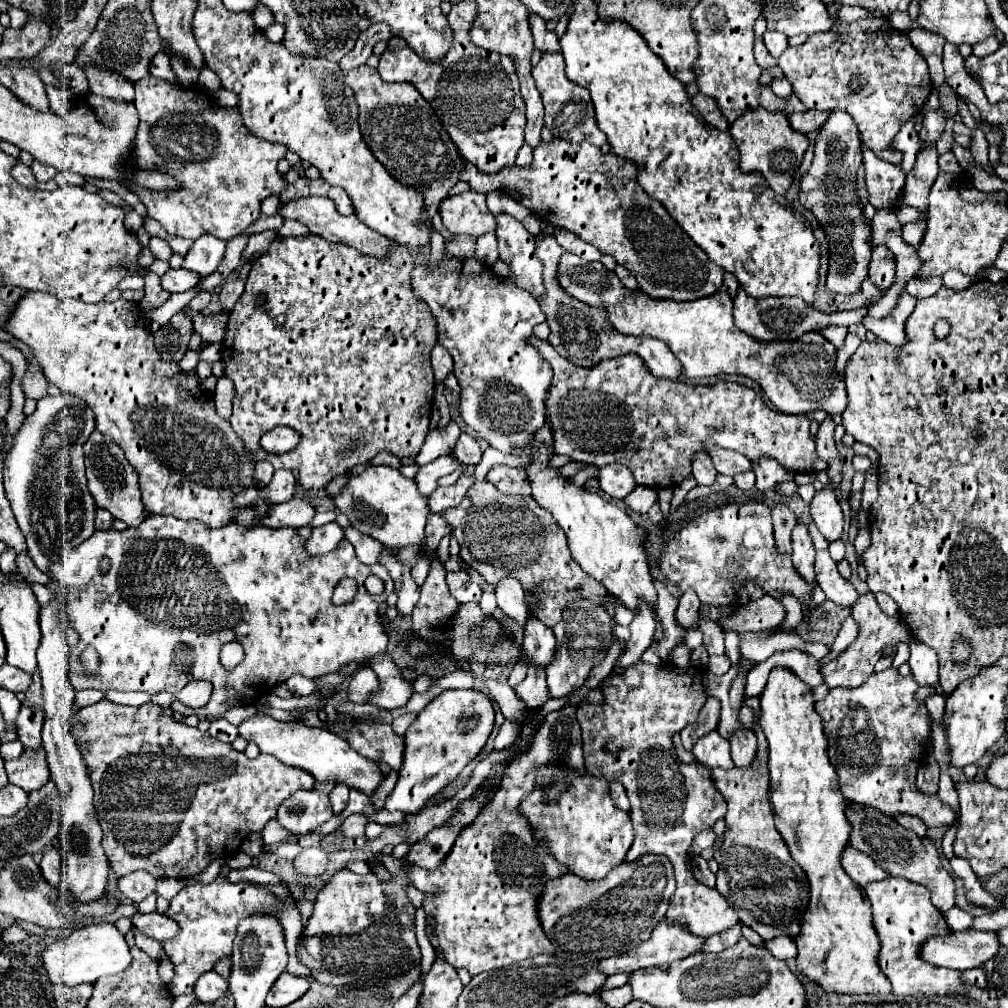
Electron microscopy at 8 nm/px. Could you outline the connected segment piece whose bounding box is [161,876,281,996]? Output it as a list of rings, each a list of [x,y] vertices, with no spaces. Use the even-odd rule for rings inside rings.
[[[217,876],[217,880],[211,884],[185,886],[169,902],[169,908],[165,914],[171,920],[175,920],[179,926],[179,932],[175,938],[161,942],[165,954],[175,964],[175,978],[173,978],[175,982],[169,984],[171,994],[173,994],[173,990],[175,990],[175,996],[193,992],[195,980],[203,972],[213,970],[213,966],[219,958],[225,958],[231,954],[237,922],[241,918],[245,918],[245,914],[253,914],[253,910],[273,910],[273,914],[277,914],[277,916],[281,914],[279,902],[269,890],[265,890],[253,882],[231,884],[223,876]]]

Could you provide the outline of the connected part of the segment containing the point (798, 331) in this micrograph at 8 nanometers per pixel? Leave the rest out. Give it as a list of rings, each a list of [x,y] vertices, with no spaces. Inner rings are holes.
[[[743,290],[737,292],[735,296],[735,312],[733,320],[735,326],[749,334],[751,338],[759,342],[775,342],[775,340],[799,340],[805,332],[815,332],[823,330],[827,326],[851,326],[861,322],[861,318],[867,314],[867,304],[861,310],[853,312],[835,312],[835,314],[823,314],[815,310],[811,304],[805,304],[799,297],[765,297],[749,298]],[[809,310],[809,314],[807,314]]]

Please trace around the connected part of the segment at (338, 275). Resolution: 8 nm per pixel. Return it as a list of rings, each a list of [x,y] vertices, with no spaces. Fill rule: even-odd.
[[[313,234],[299,236],[299,238],[289,238],[299,242],[299,252],[301,258],[273,258],[273,242],[269,250],[259,256],[249,272],[249,280],[245,284],[245,292],[237,300],[237,306],[229,314],[227,322],[227,334],[221,344],[221,360],[225,364],[225,376],[233,380],[235,384],[235,398],[233,398],[233,416],[231,416],[231,426],[235,434],[243,440],[245,446],[245,456],[251,458],[253,462],[267,460],[273,464],[273,468],[287,468],[287,470],[297,470],[299,474],[299,484],[305,490],[319,490],[323,488],[329,480],[335,476],[341,476],[349,472],[357,464],[367,464],[375,454],[387,450],[397,458],[415,458],[425,442],[425,436],[429,432],[429,416],[431,416],[431,406],[433,406],[433,390],[435,390],[435,380],[433,380],[433,370],[429,364],[429,354],[433,346],[437,344],[437,336],[433,334],[433,318],[429,318],[429,310],[413,298],[409,278],[413,270],[413,258],[407,252],[405,246],[399,246],[399,252],[391,250],[385,260],[379,260],[375,256],[361,254],[359,250],[353,250],[351,246],[345,244],[329,244],[323,238],[313,238]],[[259,294],[267,296],[265,306],[257,306],[255,298]],[[275,426],[291,426],[301,434],[301,442],[297,444],[295,450],[275,456],[267,454],[259,446],[259,438],[269,432]]]

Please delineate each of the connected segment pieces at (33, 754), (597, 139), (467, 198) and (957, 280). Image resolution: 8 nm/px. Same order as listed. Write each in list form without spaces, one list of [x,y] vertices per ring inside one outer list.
[[[25,748],[21,758],[5,762],[5,770],[9,774],[9,782],[21,786],[25,792],[39,790],[49,782],[49,768],[45,758],[45,748]]]
[[[543,54],[541,62],[533,68],[533,78],[537,82],[537,90],[541,92],[545,106],[545,126],[551,130],[553,138],[561,138],[567,142],[591,142],[601,146],[607,142],[605,134],[597,128],[593,118],[593,102],[589,92],[583,86],[577,86],[565,76],[565,62],[559,54]]]
[[[463,192],[449,196],[441,202],[439,214],[451,234],[467,234],[479,238],[497,230],[497,220],[485,204],[485,194]]]
[[[950,270],[943,275],[943,285],[949,288],[949,290],[961,292],[969,284],[973,284],[973,280],[971,278],[965,278],[965,274],[957,274],[957,270]]]

